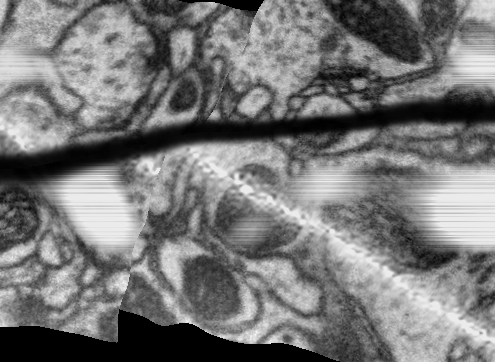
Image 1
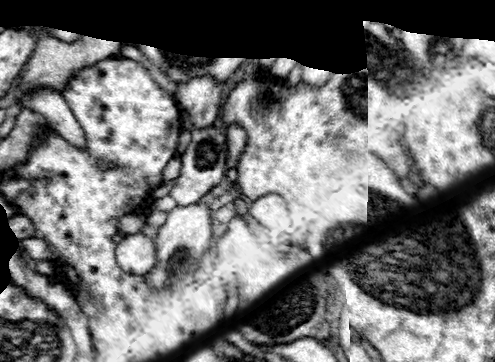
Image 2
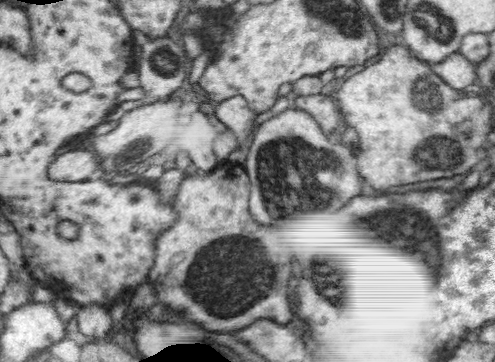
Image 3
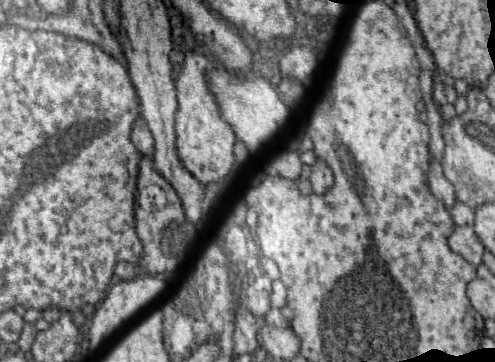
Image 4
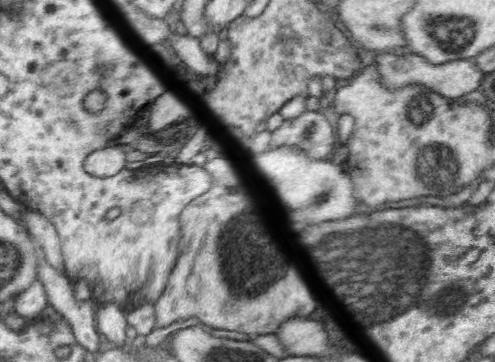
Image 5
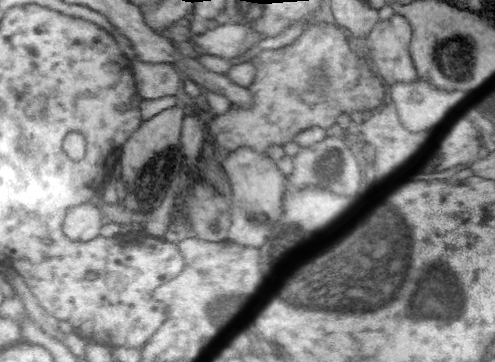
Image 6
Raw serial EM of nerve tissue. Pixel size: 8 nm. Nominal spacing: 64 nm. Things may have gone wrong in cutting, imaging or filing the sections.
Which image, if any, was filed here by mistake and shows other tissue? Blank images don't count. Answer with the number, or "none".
4

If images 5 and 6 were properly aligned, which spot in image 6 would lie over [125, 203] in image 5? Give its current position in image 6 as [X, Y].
[99, 271]

